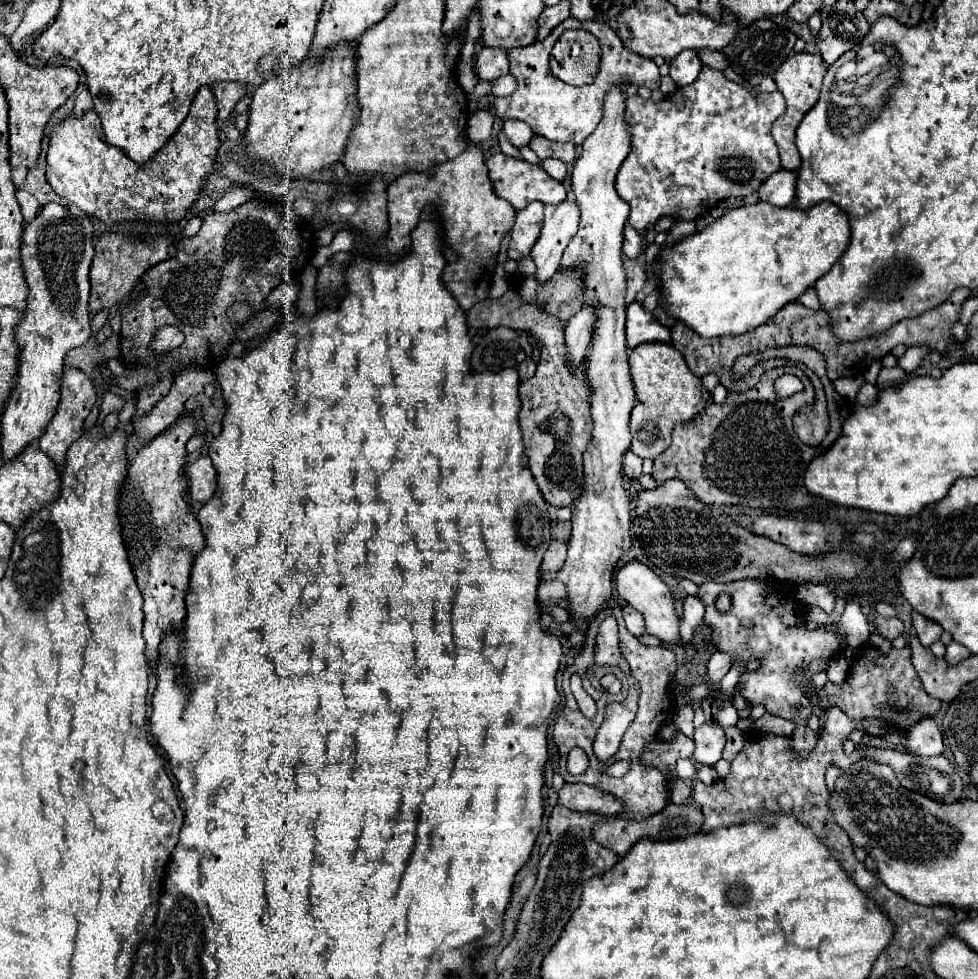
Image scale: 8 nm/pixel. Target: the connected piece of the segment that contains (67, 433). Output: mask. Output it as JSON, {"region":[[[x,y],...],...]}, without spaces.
{"region":[[[73,367],[65,369],[63,383],[61,383],[61,403],[59,403],[57,413],[51,419],[49,427],[45,429],[43,437],[39,439],[39,449],[43,453],[47,453],[49,459],[53,459],[53,463],[57,463],[57,465],[65,463],[67,449],[71,447],[73,441],[77,441],[83,435],[83,421],[91,413],[91,409],[95,405],[95,399],[97,399],[97,395],[95,395],[91,379],[83,371],[79,371],[79,369],[73,369]]]}

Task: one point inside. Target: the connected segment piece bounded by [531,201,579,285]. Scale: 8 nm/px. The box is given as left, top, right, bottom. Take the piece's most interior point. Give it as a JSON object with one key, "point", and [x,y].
{"point":[561,221]}

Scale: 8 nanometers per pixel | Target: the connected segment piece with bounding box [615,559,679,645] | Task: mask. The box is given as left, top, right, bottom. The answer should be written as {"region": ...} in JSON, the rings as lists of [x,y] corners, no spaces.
{"region":[[[627,561],[617,569],[615,575],[615,585],[617,585],[617,593],[621,599],[625,599],[631,607],[635,607],[639,613],[643,613],[645,617],[645,625],[647,625],[647,633],[653,637],[659,637],[663,643],[673,645],[679,637],[679,617],[673,605],[673,597],[669,593],[669,587],[643,563],[639,561]]]}

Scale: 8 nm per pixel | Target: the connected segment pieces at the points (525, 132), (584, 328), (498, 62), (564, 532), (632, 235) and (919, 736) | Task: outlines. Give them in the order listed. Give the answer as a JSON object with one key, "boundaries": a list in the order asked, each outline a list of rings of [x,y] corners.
{"boundaries":[[[[507,119],[507,121],[503,123],[503,135],[505,135],[505,139],[507,139],[511,145],[515,145],[515,147],[525,147],[525,145],[529,145],[529,141],[531,141],[531,137],[533,137],[533,131],[531,131],[531,127],[529,127],[527,123],[523,123],[523,121]]],[[[583,307],[565,327],[565,345],[567,345],[567,359],[571,367],[579,367],[587,357],[589,337],[593,333],[595,311],[591,307]]],[[[483,47],[475,55],[475,73],[481,81],[493,81],[501,75],[509,73],[509,61],[507,61],[507,51],[505,49],[491,49]]],[[[555,521],[555,539],[559,543],[565,543],[571,533],[571,521]]],[[[627,223],[625,231],[623,231],[623,253],[627,257],[637,257],[643,251],[643,239],[641,235]]],[[[923,719],[915,727],[901,731],[901,745],[905,751],[923,757],[941,755],[945,751],[943,735],[933,719]]]]}

